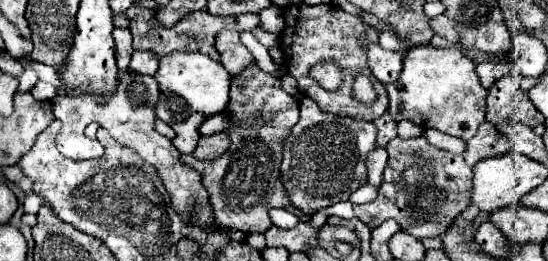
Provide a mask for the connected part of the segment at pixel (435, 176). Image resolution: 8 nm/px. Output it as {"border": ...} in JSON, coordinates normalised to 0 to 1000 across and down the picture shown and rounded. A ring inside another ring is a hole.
{"border":[[[883,467],[883,475],[876,475],[872,513],[861,536],[854,536],[850,582],[836,590],[836,598],[810,590],[807,575],[796,575],[788,552],[781,552],[781,536],[774,521],[748,529],[748,536],[719,529],[704,559],[712,605],[708,605],[708,628],[701,651],[697,720],[693,720],[690,759],[672,782],[646,789],[646,828],[675,874],[693,866],[708,835],[719,835],[737,889],[759,904],[763,920],[803,904],[818,866],[825,866],[825,851],[854,789],[865,628],[883,605],[898,605],[898,598],[923,590],[927,575],[934,575],[927,529],[923,529],[923,544],[916,544],[916,529],[920,529],[916,506],[909,506],[894,467]],[[745,636],[774,636],[774,651],[785,651],[785,682],[777,682],[777,720],[766,728],[766,759],[748,751],[741,736],[741,720],[734,720],[730,659],[734,659],[734,644],[745,644]]]}

